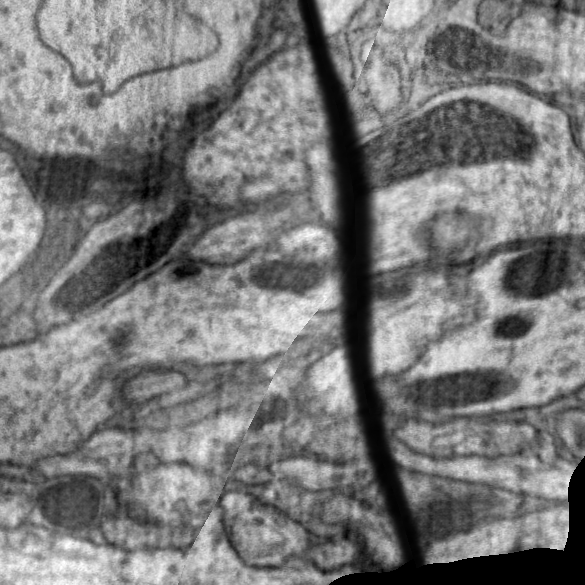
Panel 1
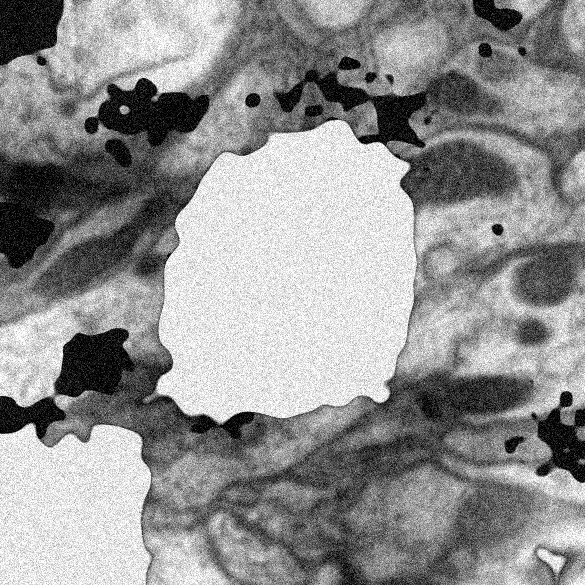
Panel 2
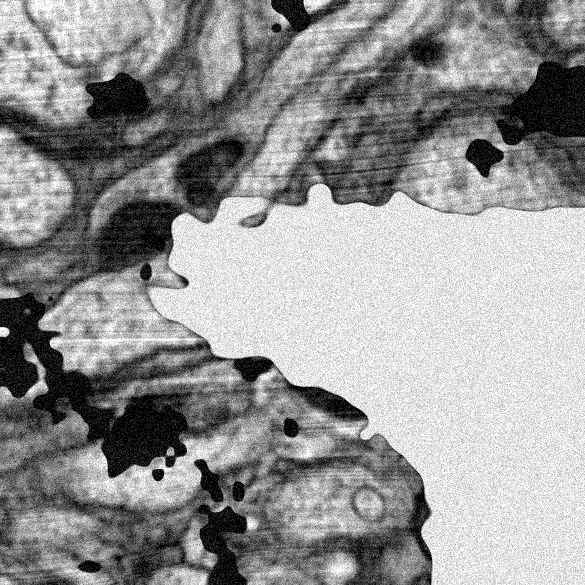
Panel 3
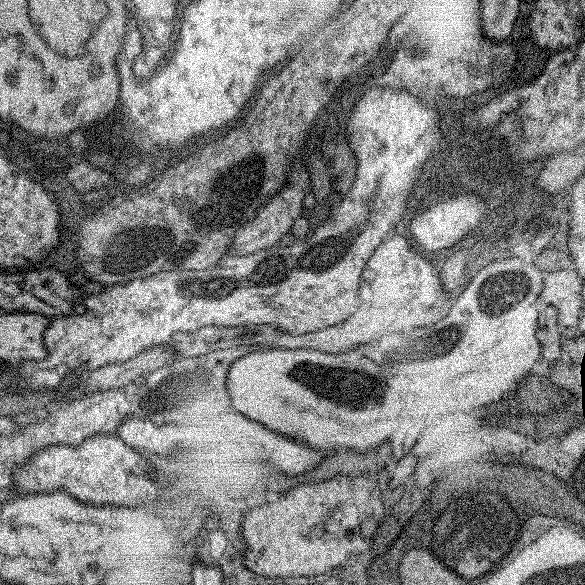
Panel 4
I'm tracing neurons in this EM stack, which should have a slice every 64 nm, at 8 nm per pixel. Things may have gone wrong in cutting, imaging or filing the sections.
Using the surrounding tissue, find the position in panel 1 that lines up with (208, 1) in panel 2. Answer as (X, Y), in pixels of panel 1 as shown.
(222, 2)

